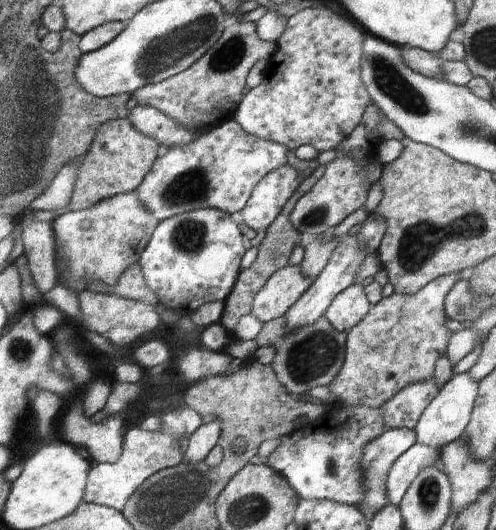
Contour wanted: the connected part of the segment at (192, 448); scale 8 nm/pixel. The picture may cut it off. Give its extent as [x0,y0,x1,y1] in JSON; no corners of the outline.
[185,421,221,465]

